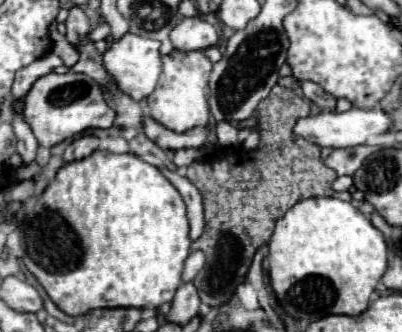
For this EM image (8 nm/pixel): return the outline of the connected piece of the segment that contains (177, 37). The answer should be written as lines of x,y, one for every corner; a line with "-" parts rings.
195,16
195,18
183,18
171,30
171,42
175,50
181,52
203,52
211,46
219,46
219,34
201,16

